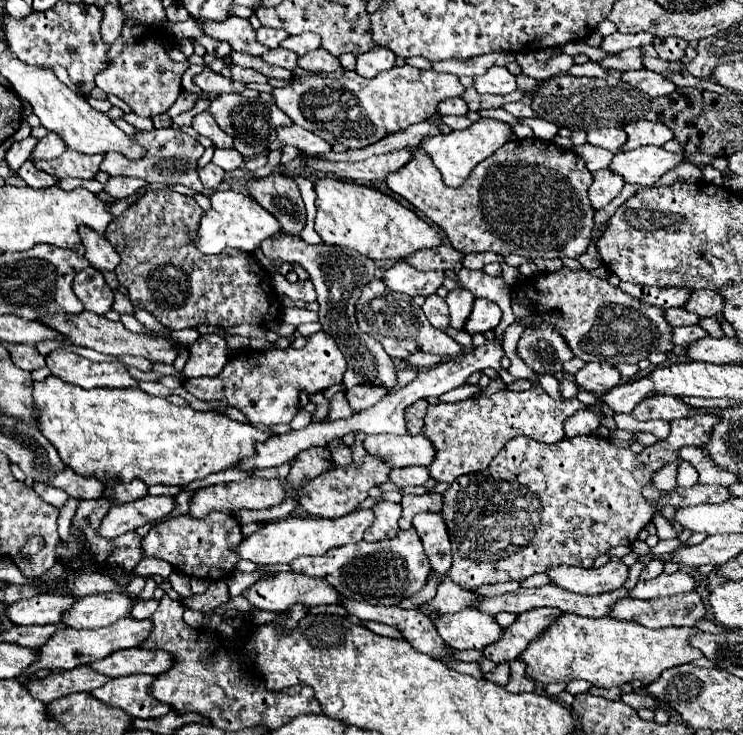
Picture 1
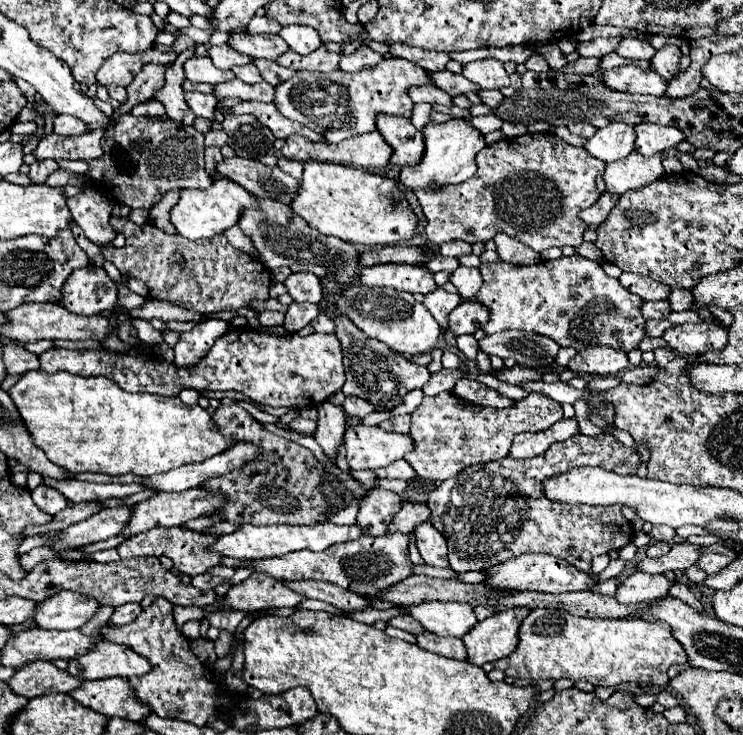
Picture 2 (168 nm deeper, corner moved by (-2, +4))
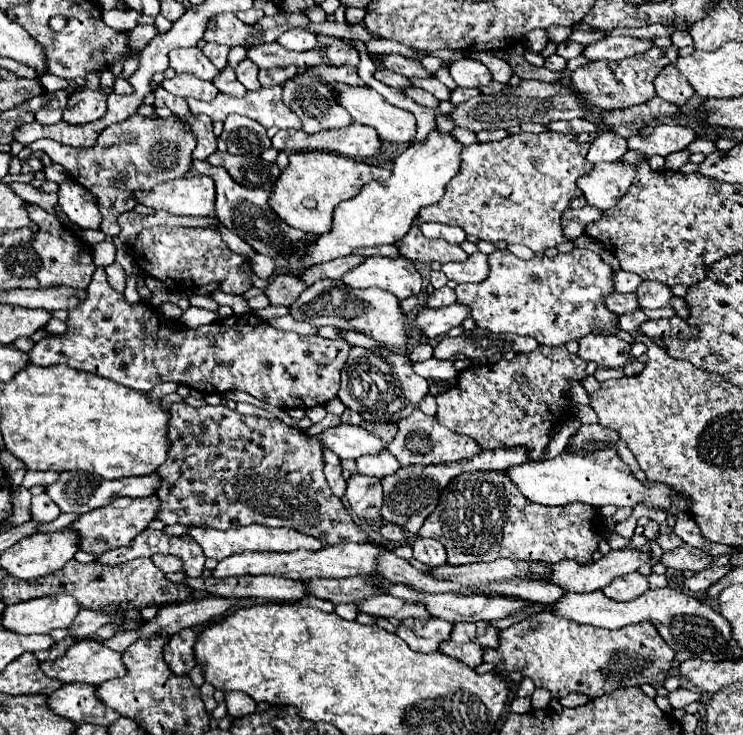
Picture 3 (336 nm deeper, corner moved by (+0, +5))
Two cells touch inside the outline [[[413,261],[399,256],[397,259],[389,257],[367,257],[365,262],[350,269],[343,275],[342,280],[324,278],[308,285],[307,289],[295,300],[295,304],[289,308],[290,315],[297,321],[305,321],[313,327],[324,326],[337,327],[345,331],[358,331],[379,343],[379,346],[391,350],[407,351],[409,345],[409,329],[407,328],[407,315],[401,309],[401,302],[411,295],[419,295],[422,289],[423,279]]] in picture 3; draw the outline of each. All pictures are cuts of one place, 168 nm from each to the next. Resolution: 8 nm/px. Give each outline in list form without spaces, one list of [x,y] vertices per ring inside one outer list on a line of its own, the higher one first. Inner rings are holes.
[[[374,256],[365,258],[365,262],[361,263],[361,265],[347,271],[342,280],[346,287],[383,289],[383,291],[394,295],[396,299],[403,301],[407,297],[411,297],[411,295],[418,296],[422,289],[423,279],[417,270],[414,262],[405,259],[403,256],[399,256],[397,259]]]
[[[324,278],[308,285],[289,311],[293,319],[305,321],[313,327],[333,325],[340,330],[358,331],[386,349],[407,351],[409,329],[407,315],[401,309],[401,302],[383,289],[346,287],[343,280]]]

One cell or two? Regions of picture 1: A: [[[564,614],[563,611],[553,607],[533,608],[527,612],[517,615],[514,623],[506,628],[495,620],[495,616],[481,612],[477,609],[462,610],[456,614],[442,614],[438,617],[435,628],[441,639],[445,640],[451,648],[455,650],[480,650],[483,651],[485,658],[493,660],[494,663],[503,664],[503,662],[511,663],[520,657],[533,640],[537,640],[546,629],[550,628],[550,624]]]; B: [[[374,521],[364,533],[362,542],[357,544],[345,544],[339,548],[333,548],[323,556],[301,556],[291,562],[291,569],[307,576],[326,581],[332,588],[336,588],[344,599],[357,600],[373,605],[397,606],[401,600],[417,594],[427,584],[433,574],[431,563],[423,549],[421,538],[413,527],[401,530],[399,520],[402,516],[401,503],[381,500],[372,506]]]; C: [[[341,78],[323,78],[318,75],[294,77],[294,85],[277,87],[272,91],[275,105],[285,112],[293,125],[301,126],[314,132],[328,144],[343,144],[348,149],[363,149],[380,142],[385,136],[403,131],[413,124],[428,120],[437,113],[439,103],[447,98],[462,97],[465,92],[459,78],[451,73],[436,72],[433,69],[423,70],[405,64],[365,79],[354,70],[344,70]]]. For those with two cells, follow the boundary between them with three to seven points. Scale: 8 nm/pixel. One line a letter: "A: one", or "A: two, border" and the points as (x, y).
A: two, border (504, 629), (497, 641), (481, 650)
B: two, border (399, 528), (396, 534), (391, 537), (369, 542), (363, 540)
C: one

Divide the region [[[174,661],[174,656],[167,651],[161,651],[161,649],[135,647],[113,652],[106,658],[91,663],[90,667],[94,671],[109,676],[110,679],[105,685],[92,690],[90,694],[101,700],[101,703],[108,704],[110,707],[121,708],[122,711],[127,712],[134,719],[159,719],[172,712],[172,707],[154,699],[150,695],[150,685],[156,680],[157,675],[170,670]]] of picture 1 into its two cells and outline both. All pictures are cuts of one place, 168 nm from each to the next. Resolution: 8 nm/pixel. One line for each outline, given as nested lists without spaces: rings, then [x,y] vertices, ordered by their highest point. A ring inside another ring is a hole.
[[[135,647],[113,652],[90,667],[110,679],[136,674],[157,676],[170,670],[174,661],[175,657],[167,651]]]
[[[145,674],[113,678],[90,694],[101,700],[101,703],[121,708],[134,719],[159,719],[172,712],[172,707],[150,695],[150,685],[156,678],[157,676]]]

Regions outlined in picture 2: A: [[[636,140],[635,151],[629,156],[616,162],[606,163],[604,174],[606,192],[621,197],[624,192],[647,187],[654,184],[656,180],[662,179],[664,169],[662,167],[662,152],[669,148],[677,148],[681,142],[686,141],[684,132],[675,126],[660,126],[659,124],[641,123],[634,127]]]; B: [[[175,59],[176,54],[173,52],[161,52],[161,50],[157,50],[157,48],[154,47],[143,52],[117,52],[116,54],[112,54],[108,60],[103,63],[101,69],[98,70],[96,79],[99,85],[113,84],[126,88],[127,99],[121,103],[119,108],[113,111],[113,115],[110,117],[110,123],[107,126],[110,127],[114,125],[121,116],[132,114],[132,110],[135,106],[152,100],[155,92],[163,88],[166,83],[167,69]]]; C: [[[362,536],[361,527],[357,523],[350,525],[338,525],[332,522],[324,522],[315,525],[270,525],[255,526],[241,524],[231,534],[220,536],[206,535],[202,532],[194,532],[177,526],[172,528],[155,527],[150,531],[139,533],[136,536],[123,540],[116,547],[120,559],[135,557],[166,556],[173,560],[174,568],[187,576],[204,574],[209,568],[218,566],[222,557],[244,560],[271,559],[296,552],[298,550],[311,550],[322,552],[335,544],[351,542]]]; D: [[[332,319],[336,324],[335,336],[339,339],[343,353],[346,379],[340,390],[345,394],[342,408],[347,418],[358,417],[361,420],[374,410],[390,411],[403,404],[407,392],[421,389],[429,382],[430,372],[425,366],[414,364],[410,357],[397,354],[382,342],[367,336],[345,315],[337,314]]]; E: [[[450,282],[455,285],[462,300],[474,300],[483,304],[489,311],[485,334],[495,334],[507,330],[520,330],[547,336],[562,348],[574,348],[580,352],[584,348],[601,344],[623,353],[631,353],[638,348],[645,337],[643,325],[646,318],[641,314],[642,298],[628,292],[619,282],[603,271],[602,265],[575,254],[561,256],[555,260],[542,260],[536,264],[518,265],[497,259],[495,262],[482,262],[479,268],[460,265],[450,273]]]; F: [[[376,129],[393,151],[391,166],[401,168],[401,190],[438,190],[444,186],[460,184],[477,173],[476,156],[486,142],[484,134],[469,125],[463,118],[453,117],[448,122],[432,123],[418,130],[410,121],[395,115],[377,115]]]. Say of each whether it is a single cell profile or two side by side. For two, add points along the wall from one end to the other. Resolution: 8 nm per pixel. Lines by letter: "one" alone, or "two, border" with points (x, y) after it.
A: two, border (635, 151), (648, 156), (658, 152), (661, 153)
B: two, border (168, 65), (147, 63), (126, 87)
C: two, border (216, 536), (209, 548), (221, 557)
D: two, border (345, 397), (347, 395), (355, 395), (366, 400), (374, 409)
E: two, border (479, 268), (482, 283), (474, 299)
F: two, border (422, 130), (423, 150), (421, 158), (416, 163), (407, 165), (402, 169)

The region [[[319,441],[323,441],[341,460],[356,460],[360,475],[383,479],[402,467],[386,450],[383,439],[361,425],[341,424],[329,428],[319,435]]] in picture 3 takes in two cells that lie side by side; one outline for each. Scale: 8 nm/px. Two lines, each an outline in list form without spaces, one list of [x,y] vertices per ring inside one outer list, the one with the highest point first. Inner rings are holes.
[[[341,424],[319,435],[319,441],[332,449],[341,460],[358,460],[366,455],[379,455],[386,450],[381,437],[361,425]]]
[[[384,450],[379,455],[360,457],[356,462],[358,474],[378,477],[378,479],[383,479],[402,467],[388,450]]]

